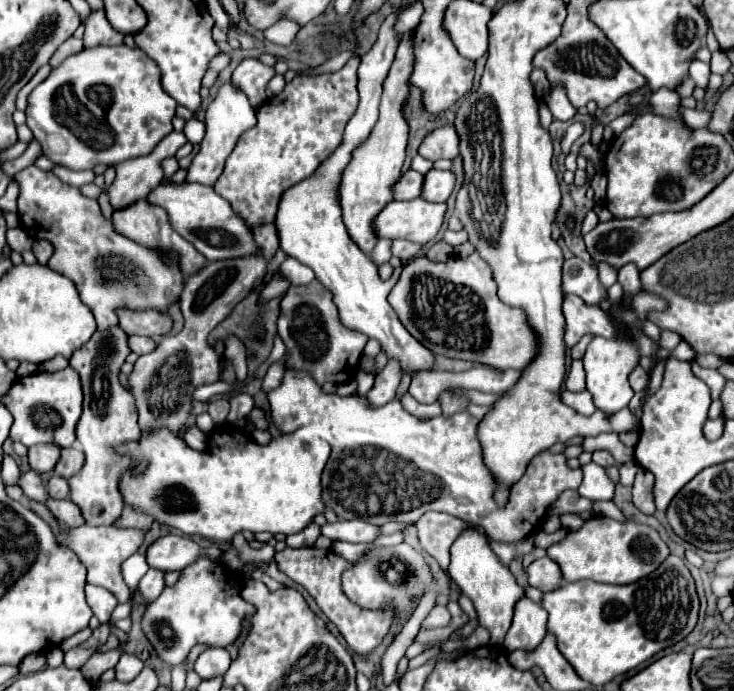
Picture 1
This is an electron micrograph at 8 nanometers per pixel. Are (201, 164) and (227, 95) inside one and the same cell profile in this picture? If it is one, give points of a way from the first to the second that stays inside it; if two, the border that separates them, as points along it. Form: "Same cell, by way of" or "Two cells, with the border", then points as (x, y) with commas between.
Same cell, by way of (221, 131)

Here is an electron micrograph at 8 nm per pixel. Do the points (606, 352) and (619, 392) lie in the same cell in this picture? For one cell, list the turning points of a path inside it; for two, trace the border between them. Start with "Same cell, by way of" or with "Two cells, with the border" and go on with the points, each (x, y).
Same cell, by way of (612, 365)

